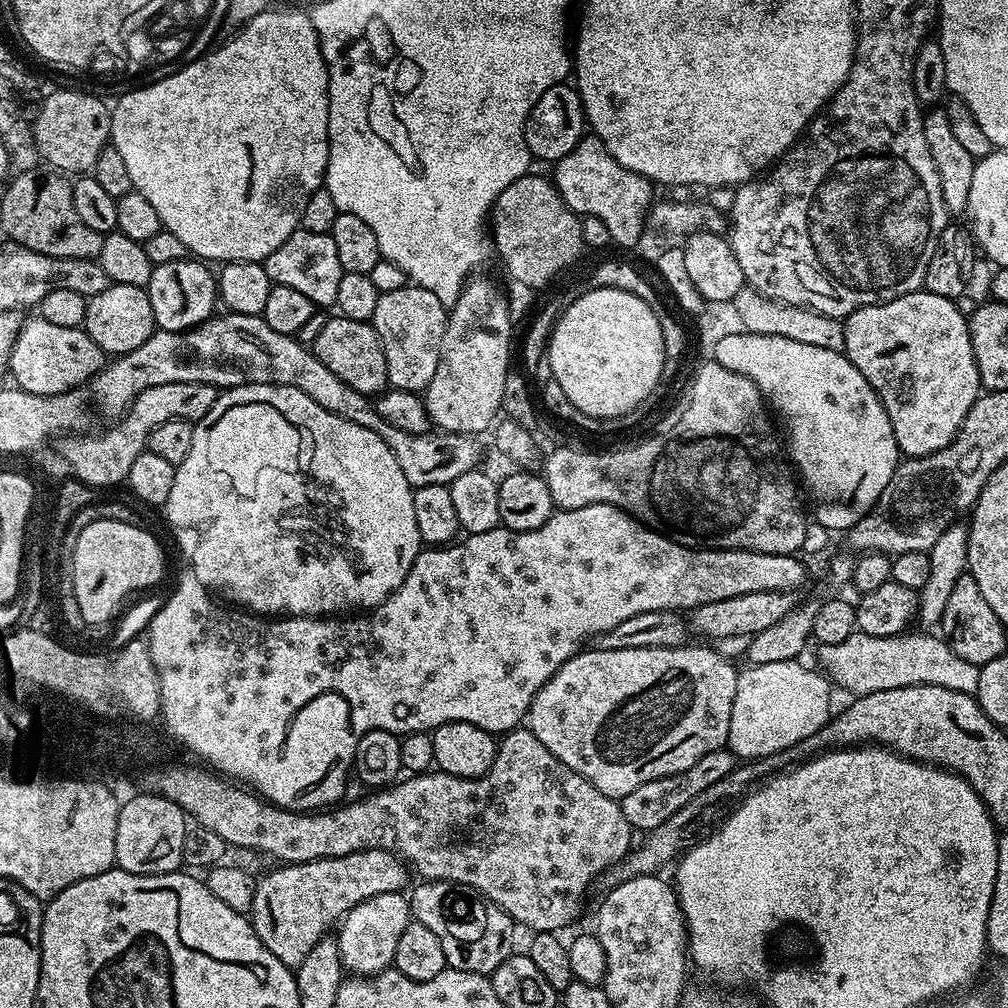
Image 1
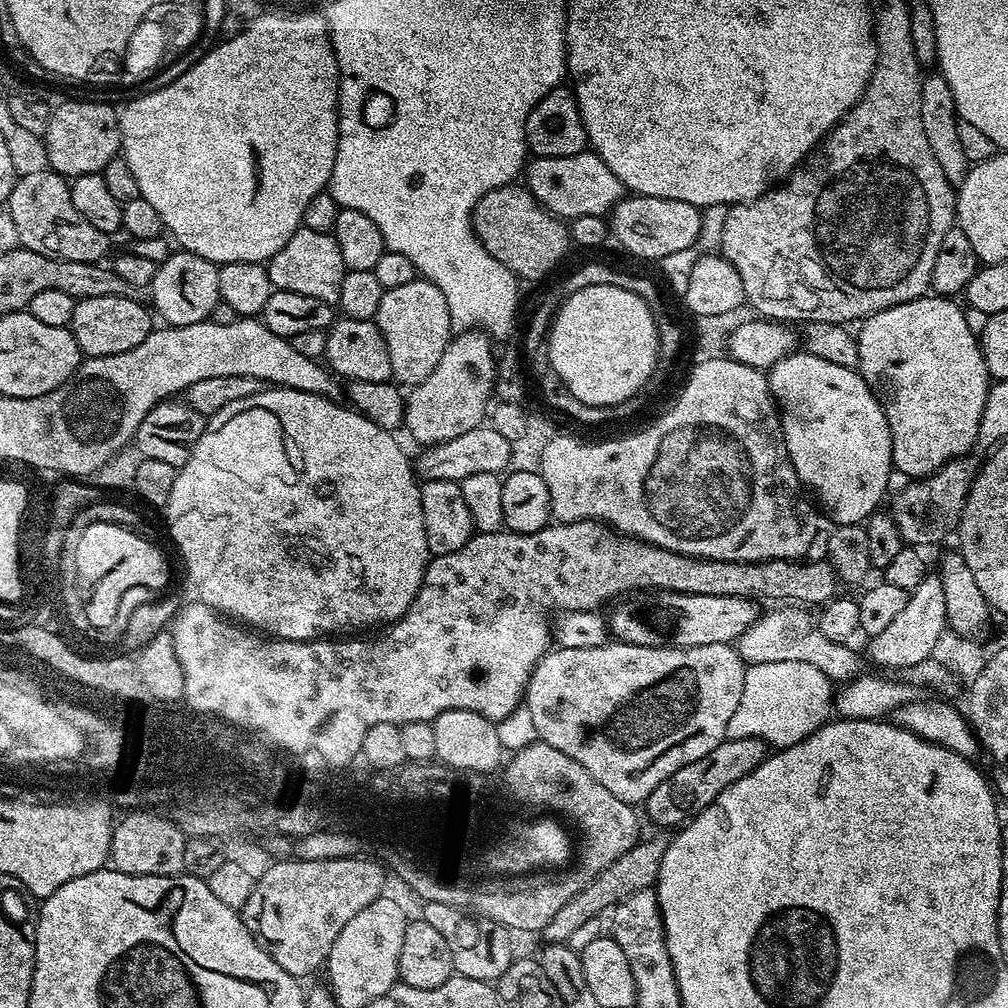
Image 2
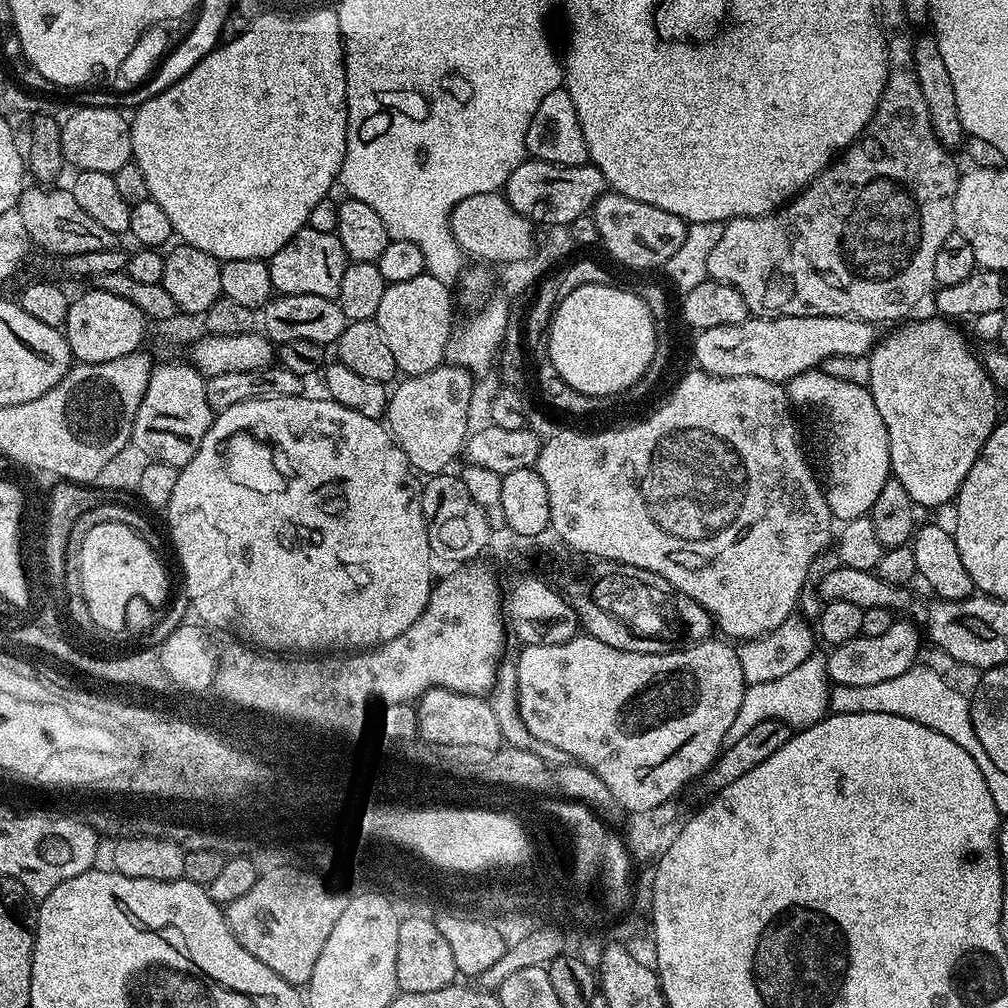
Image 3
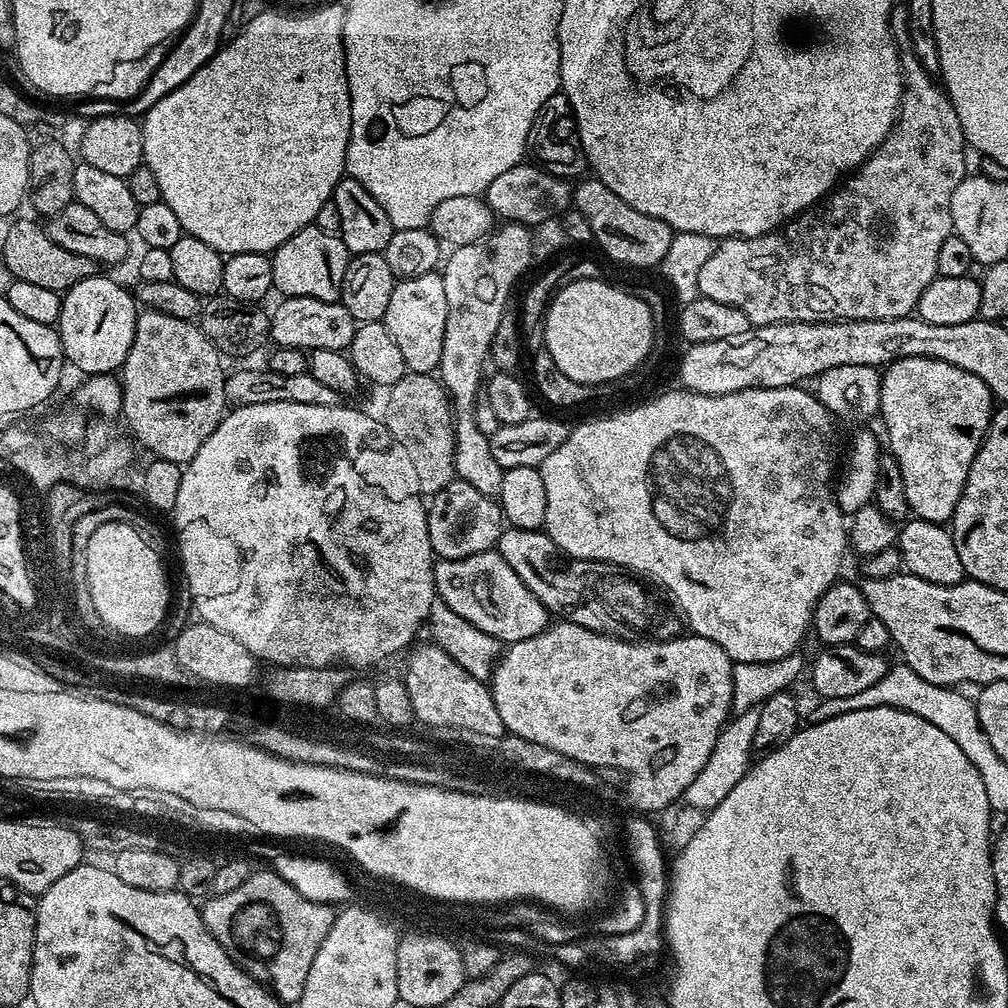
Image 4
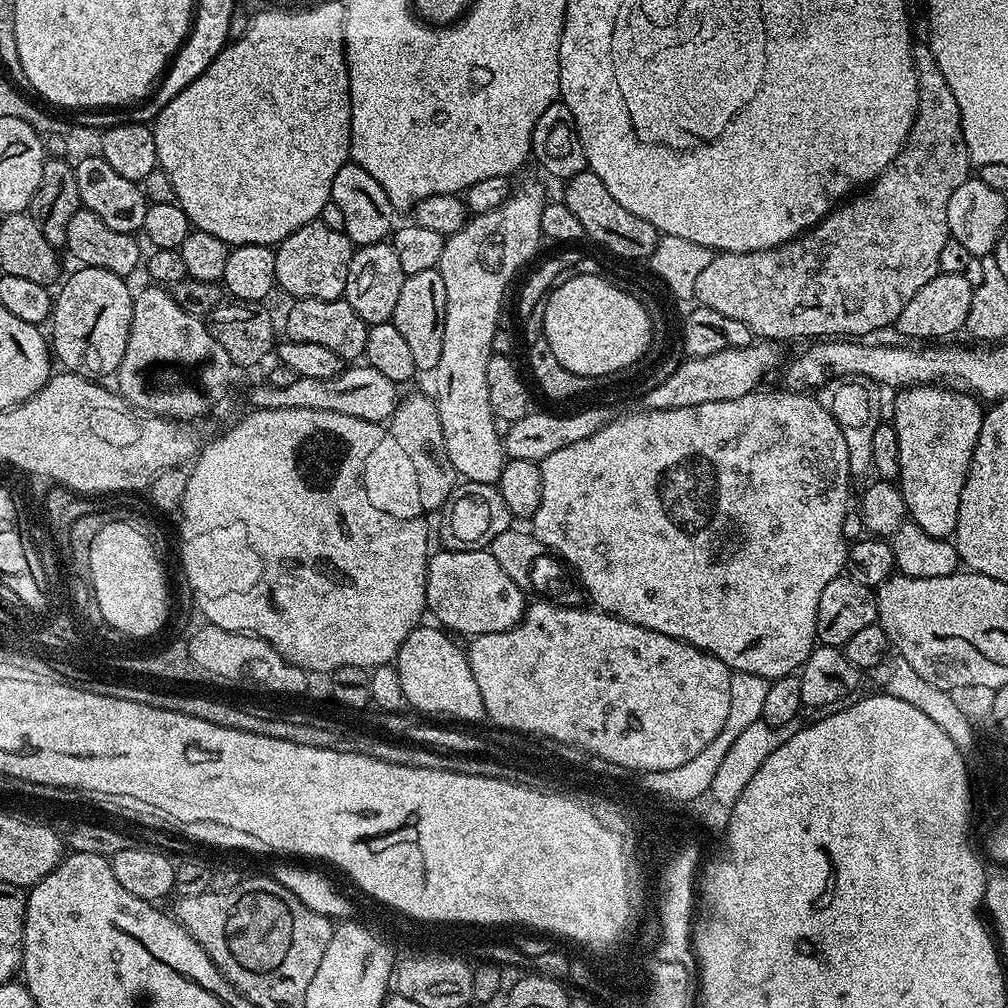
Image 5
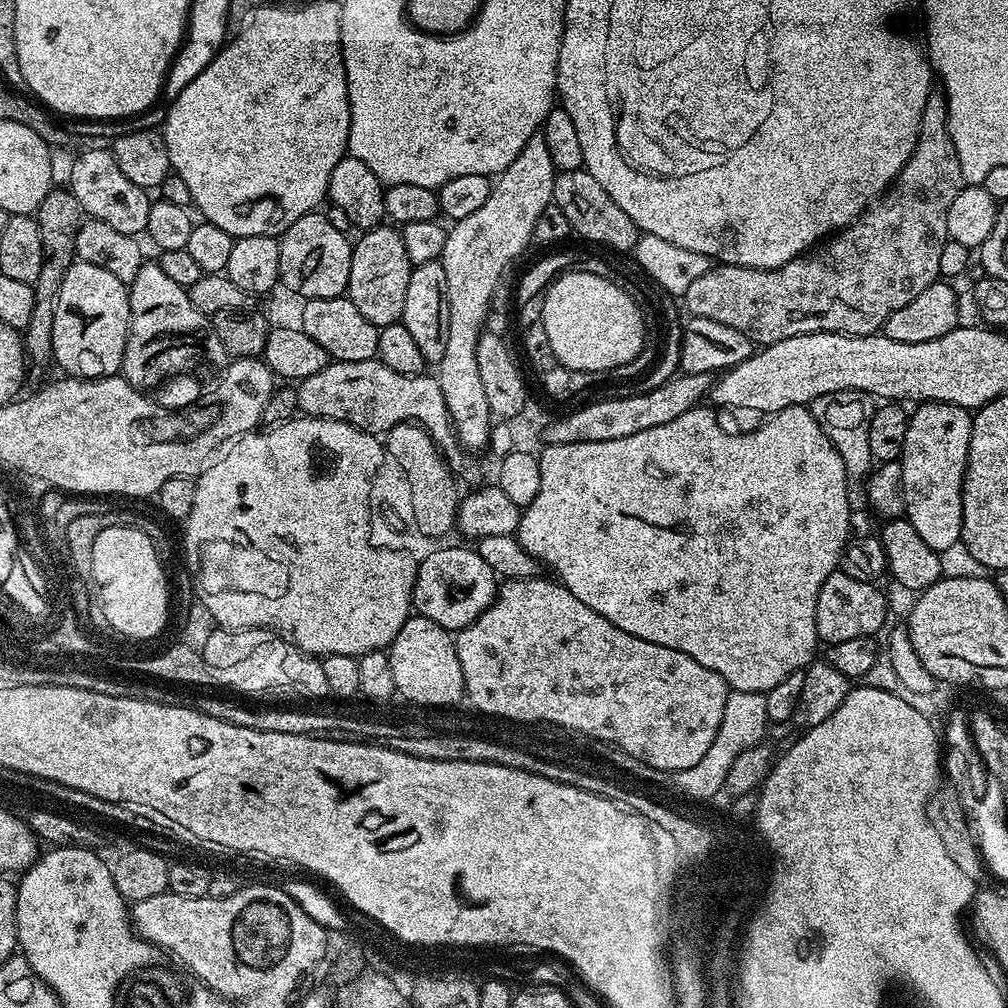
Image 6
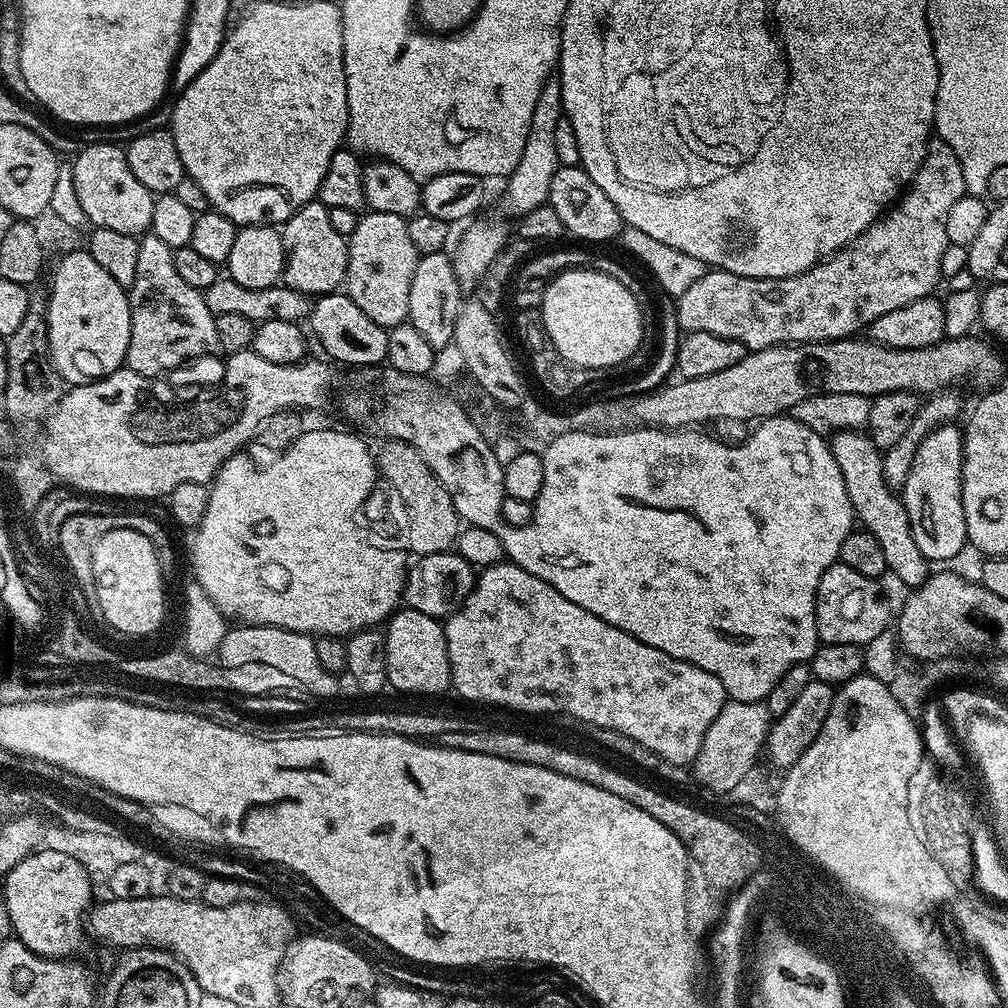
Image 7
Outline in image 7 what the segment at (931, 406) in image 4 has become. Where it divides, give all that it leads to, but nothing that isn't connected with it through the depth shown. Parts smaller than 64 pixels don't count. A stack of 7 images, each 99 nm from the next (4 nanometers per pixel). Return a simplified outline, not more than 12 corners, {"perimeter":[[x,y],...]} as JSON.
{"perimeter":[[964,433],[922,438],[902,499],[918,550],[952,560],[968,544]]}

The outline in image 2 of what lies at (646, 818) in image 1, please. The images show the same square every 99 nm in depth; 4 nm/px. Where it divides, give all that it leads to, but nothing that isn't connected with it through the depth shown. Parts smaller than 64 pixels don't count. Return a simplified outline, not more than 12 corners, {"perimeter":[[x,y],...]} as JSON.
{"perimeter":[[758,738],[724,739],[674,770],[642,802],[679,829],[770,754]]}

